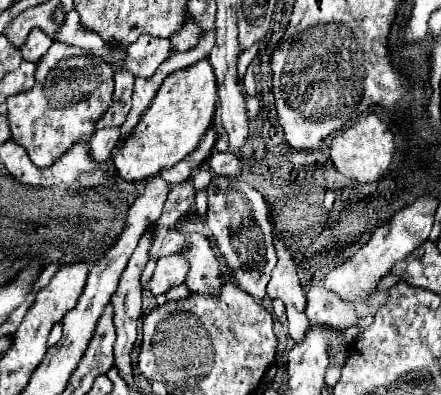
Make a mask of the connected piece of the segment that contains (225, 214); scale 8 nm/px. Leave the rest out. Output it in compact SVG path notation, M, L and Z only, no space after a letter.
M213 178L207 188L209 194L209 230L213 234L217 250L225 256L229 268L233 270L239 288L261 300L265 296L265 286L271 270L275 268L275 248L271 244L271 222L265 198L249 184L239 178Z

